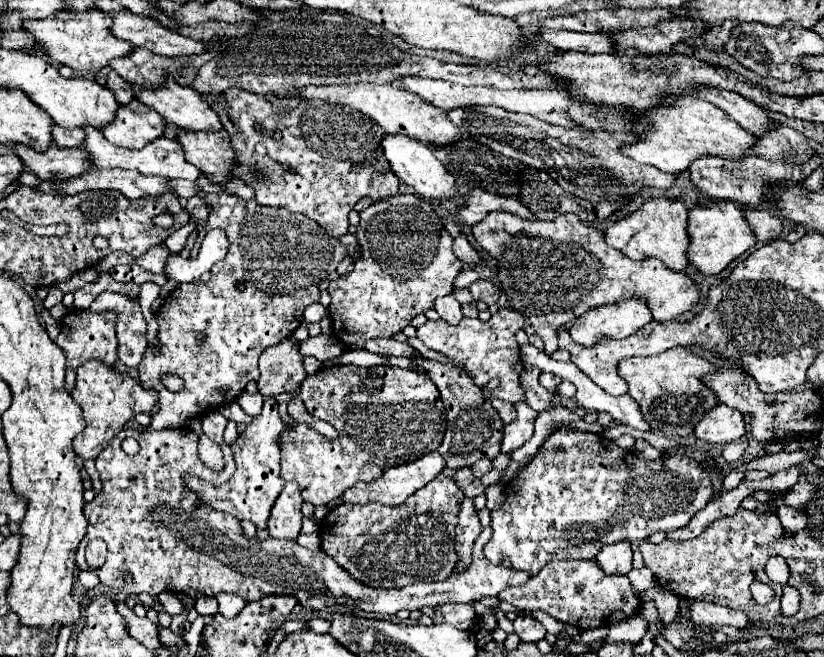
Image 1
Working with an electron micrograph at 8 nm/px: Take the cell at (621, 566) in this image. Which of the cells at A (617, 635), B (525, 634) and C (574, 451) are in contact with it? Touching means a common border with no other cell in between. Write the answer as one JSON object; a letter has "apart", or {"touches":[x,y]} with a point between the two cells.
{"A":"apart","B":"apart","C":{"touches":[611,544]}}

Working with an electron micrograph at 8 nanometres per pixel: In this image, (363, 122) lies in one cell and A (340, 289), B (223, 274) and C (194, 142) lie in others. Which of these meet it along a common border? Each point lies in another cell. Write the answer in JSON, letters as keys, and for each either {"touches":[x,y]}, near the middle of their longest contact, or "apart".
{"A":{"touches":[385,198]},"B":{"touches":[299,213]},"C":{"touches":[230,141]}}

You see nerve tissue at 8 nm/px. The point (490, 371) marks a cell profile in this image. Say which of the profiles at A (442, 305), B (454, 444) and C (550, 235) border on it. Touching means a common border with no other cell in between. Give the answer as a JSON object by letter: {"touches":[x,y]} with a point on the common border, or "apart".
{"A":{"touches":[450,323]},"B":{"touches":[474,381]},"C":{"touches":[518,312]}}

